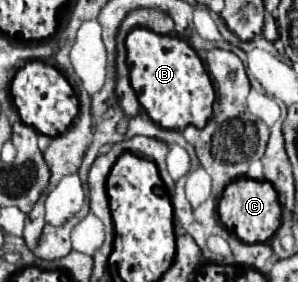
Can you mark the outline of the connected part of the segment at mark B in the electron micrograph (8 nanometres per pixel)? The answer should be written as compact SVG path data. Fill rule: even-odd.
M135 28L129 32L125 48L131 86L139 96L141 108L155 124L169 130L185 130L187 126L201 128L207 124L213 114L215 90L201 58L185 40ZM199 112L203 112L203 116Z

